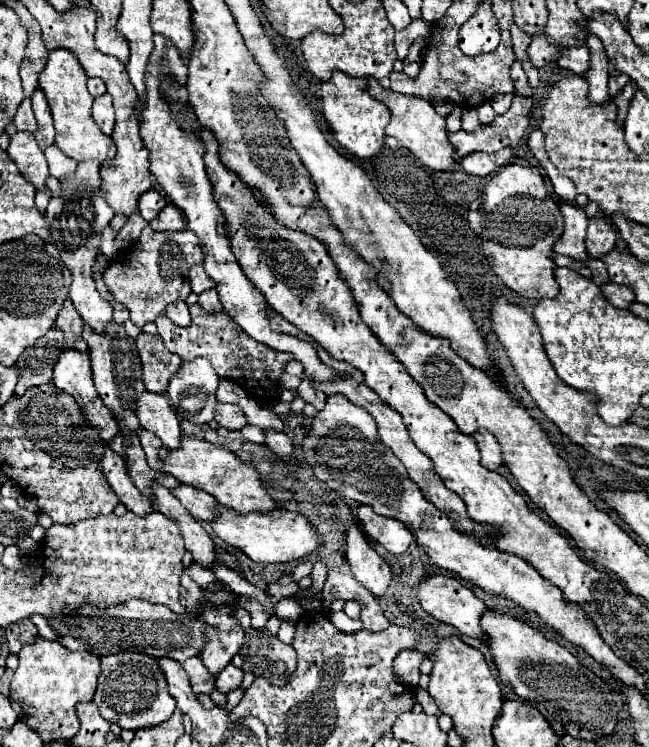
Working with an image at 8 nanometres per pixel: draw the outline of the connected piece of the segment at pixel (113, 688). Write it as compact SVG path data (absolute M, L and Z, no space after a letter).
M116 653L102 657L102 673L98 677L94 703L106 721L130 731L160 725L176 709L176 701L166 689L166 679L162 677L156 659L146 657L144 653Z

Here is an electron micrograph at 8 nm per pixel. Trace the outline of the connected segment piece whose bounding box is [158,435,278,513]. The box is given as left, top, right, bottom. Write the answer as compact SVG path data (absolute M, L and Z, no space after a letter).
M182 435L180 439L180 447L166 451L164 447L160 449L160 461L162 461L162 473L172 475L174 479L178 479L184 485L190 485L194 489L202 489L208 495L216 497L218 503L236 509L238 513L268 513L272 509L276 509L278 505L272 501L272 497L268 495L268 491L264 489L256 469L252 465L242 463L236 455L232 455L228 449L212 445L208 441L196 439L196 437L188 437Z

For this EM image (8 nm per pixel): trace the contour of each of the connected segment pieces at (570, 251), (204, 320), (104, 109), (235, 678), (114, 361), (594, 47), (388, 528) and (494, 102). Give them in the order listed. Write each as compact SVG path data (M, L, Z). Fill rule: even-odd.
M560 205L560 211L564 215L566 227L564 227L562 237L556 241L554 251L566 257L572 257L576 261L588 261L590 255L586 253L586 247L584 247L588 217L584 209L574 207L574 205Z
M198 303L192 305L191 323L188 327L178 327L174 325L166 315L158 317L156 327L158 327L158 335L162 337L166 349L170 353L180 355L182 359L190 361L196 357L206 357L216 375L220 379L230 379L236 385L244 387L250 395L254 395L254 399L262 401L264 405L276 403L278 399L278 385L280 385L280 375L284 373L284 367L288 361L294 359L292 353L280 353L270 349L268 345L262 345L258 341L254 341L252 337L246 337L246 333L242 333L242 329L238 329L238 325L234 325L234 321L230 321L230 315L220 311L220 313L208 313L204 311Z
M108 93L100 95L94 99L92 105L92 117L98 123L98 127L102 129L104 135L112 135L112 127L114 127L114 107L112 107L112 97Z
M232 663L226 665L226 669L216 675L216 689L220 693L230 693L230 691L238 689L242 685L242 675L244 675L242 669L234 667Z
M110 321L110 325L106 325L104 333L96 333L92 327L84 325L82 339L88 345L92 373L94 373L94 385L98 389L98 395L102 397L104 405L116 417L122 417L122 421L126 421L126 429L136 433L136 429L140 425L138 425L138 419L134 413L134 401L138 399L138 393L144 391L144 385L142 385L142 365L140 365L140 357L138 357L134 339L128 337L124 325L118 325L114 321Z
M588 35L586 43L590 49L590 67L584 73L584 77L590 85L588 97L592 103L606 103L606 101L610 101L610 97L608 97L608 63L610 61L608 61L598 37Z
M368 505L358 507L358 519L364 525L364 531L392 555L406 553L410 543L414 541L410 529L406 529L406 525L402 525L400 521L394 521L390 517L376 515Z
M512 93L495 95L490 101L495 113L498 115L504 114L510 107L513 97L514 94Z

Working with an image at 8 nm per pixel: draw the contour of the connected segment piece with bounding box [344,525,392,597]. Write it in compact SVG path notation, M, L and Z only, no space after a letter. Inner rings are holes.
M350 525L346 531L344 555L352 567L352 575L360 581L374 597L380 597L392 579L388 563L370 547L360 527Z

